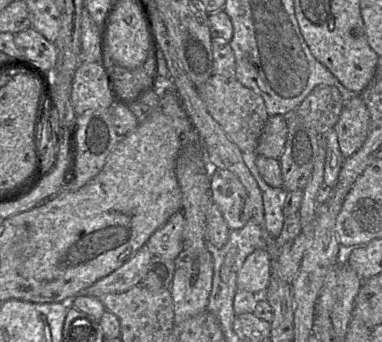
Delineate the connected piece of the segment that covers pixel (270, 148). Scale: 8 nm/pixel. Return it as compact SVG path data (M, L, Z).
M282 115L269 116L262 129L255 153L279 161L284 152L287 124Z

